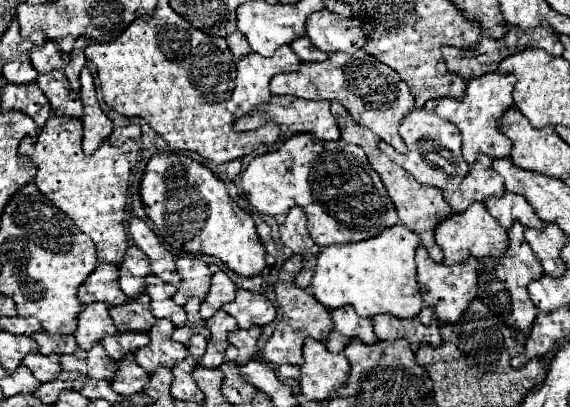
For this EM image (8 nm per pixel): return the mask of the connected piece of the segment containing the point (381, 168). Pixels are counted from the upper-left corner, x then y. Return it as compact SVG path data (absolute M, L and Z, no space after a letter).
M380 149L378 151L372 151L368 153L368 159L370 159L370 165L376 169L376 173L380 175L396 211L398 211L398 219L402 221L402 225L406 225L410 231L414 231L420 239L422 239L422 245L428 249L430 257L434 261L442 261L442 251L440 247L436 245L434 241L434 227L452 213L450 205L444 201L442 197L442 191L438 187L430 187L430 185L422 185L418 183L408 171L404 171L402 167L398 167L394 161L390 161Z

